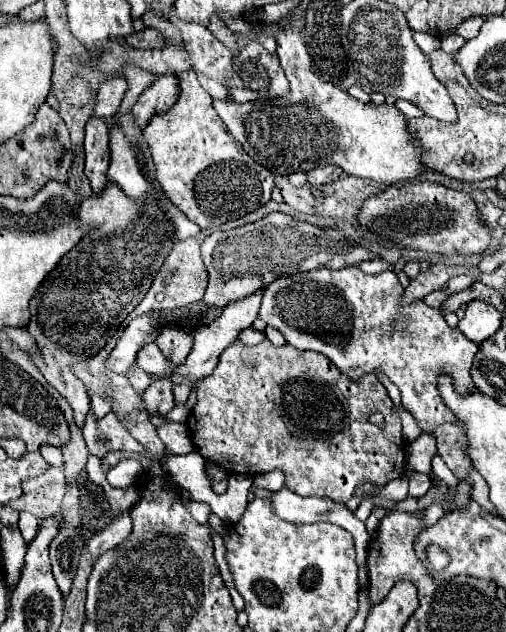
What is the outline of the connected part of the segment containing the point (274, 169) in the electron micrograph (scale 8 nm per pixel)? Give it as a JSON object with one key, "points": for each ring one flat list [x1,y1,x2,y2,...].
{"points":[[285,27,277,35,277,55,281,59,281,67,291,83,291,93,285,97,277,97,271,101,251,101,251,103,233,103,231,99,213,101,217,115,227,125,229,133,237,139,237,143,263,167,267,167,273,175,289,175,295,171,311,171,319,165,337,165,347,175,367,177,379,183,395,185,399,181,411,181,425,173,425,165,421,163,423,147,417,137,411,137,407,117,395,105,373,105,361,103,353,99,347,91,327,81,321,81,311,71,311,59,303,45,303,39,297,29]]}

